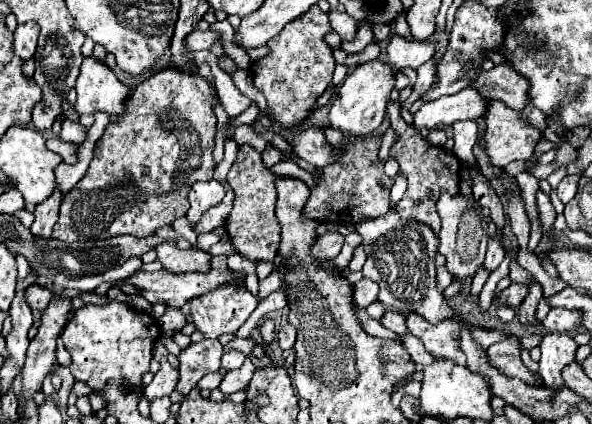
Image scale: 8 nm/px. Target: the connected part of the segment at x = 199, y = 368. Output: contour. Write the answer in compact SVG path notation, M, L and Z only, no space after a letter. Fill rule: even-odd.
M211 339L201 343L191 343L187 349L183 349L179 355L181 381L177 385L177 391L187 395L203 375L217 371L221 367L221 355L223 355L223 345Z

